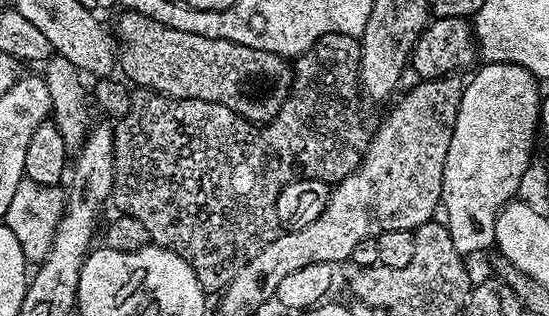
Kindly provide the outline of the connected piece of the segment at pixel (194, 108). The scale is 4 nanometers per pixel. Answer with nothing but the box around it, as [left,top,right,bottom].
[111,36,360,294]

